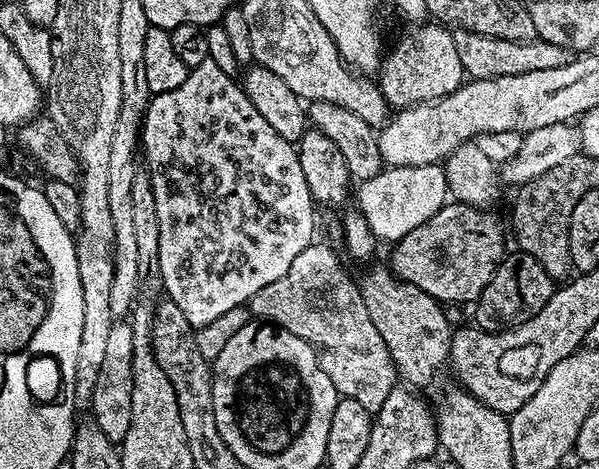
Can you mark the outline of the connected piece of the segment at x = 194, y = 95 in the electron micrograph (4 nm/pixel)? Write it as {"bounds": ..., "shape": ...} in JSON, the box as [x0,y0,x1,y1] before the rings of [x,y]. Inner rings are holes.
{"bounds":[141,59,316,330],"shape":[[[207,59],[201,62],[201,66],[188,71],[185,82],[177,86],[177,90],[168,92],[157,92],[152,95],[148,102],[147,112],[144,114],[141,127],[141,154],[146,160],[145,171],[151,178],[153,186],[153,198],[157,198],[157,219],[161,226],[161,242],[159,243],[159,274],[158,279],[163,280],[163,288],[166,299],[175,303],[177,310],[189,318],[191,327],[198,330],[209,326],[209,322],[221,318],[221,314],[226,314],[234,308],[244,307],[257,290],[269,286],[269,282],[277,282],[289,266],[293,266],[293,258],[301,254],[316,239],[315,236],[315,208],[316,201],[311,199],[309,182],[305,182],[305,174],[301,171],[299,161],[299,149],[292,141],[281,138],[265,118],[261,118],[261,113],[253,102],[243,92],[242,83],[235,76],[225,74],[217,66],[216,62]]]}

